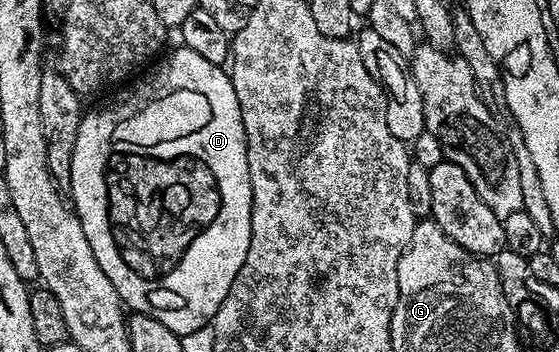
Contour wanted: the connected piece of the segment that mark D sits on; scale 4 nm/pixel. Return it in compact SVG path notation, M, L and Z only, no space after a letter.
M177 47L153 73L146 74L125 97L120 97L101 109L87 110L78 127L78 143L74 143L70 192L76 218L82 223L82 231L86 231L86 239L90 243L90 251L94 251L94 259L98 259L98 267L106 271L106 279L114 283L114 291L118 291L121 302L132 313L150 315L178 335L198 331L198 327L209 324L218 307L222 307L222 299L226 299L230 283L234 283L238 271L242 271L242 263L246 263L246 251L250 251L252 188L248 148L242 111L238 95L234 95L231 76L221 66L202 59L202 55Z

